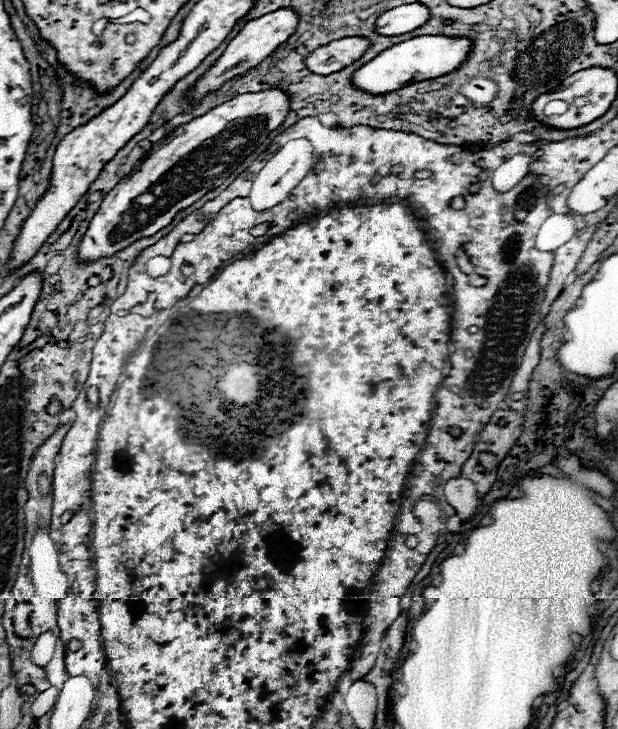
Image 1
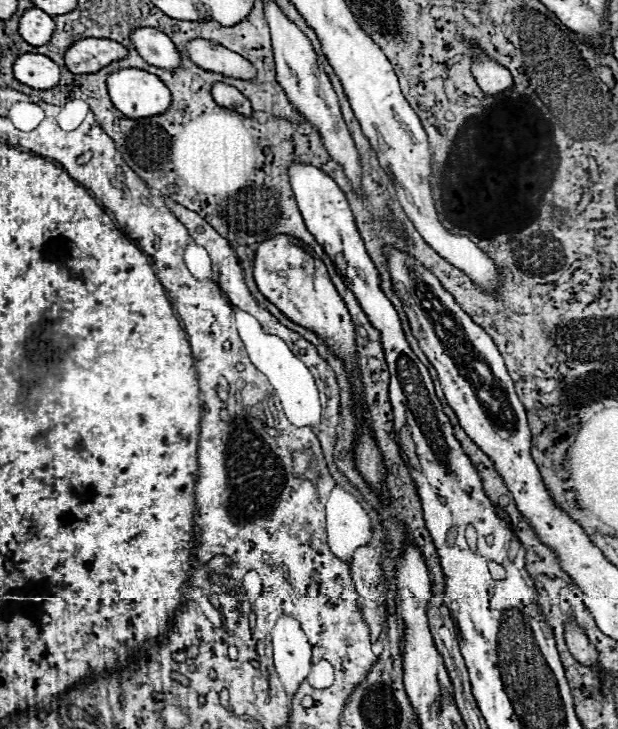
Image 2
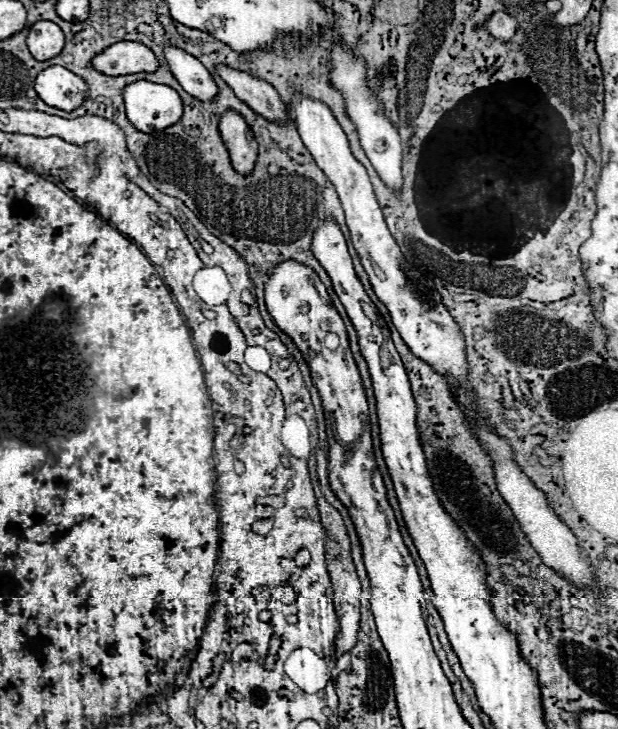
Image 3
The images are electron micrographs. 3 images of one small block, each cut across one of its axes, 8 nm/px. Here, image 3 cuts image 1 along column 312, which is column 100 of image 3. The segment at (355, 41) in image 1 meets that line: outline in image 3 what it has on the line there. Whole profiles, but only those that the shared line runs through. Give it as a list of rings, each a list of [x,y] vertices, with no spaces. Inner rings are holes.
[[[116,42],[92,58],[92,66],[108,76],[154,72],[158,60],[150,48],[140,42]]]

